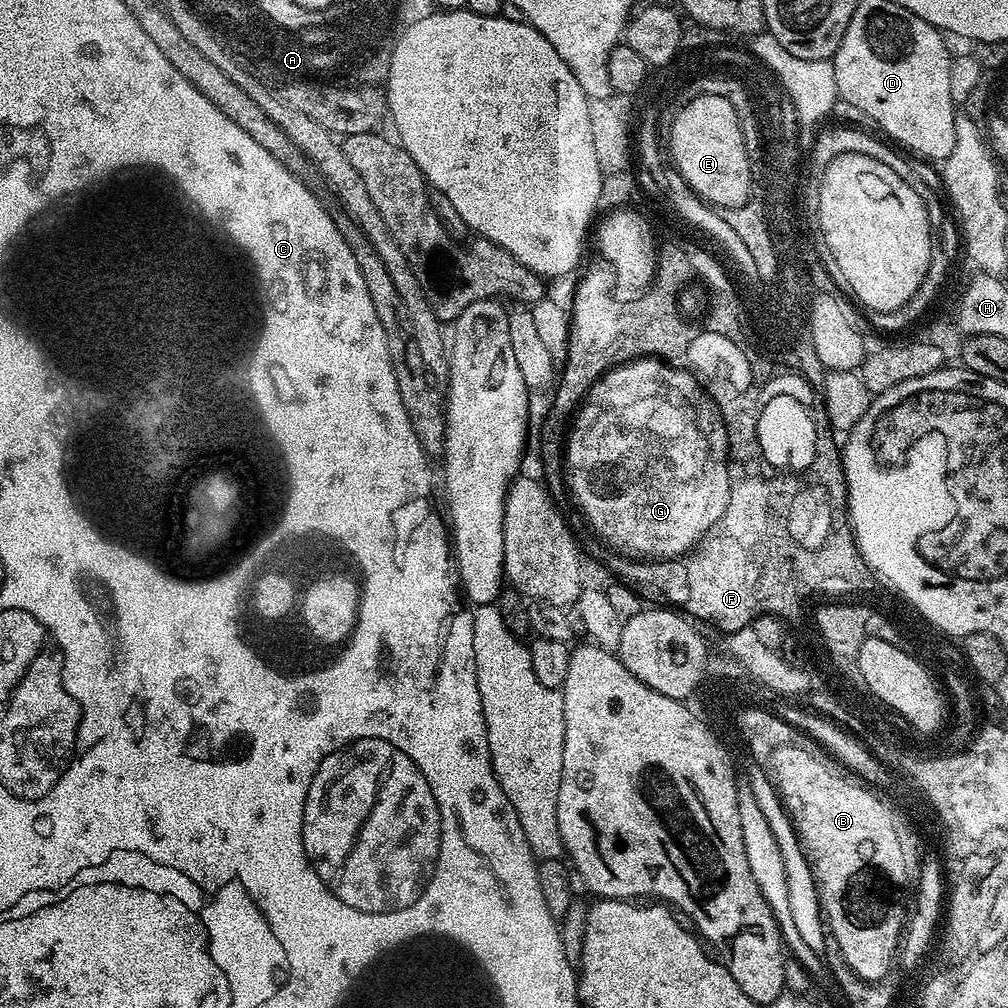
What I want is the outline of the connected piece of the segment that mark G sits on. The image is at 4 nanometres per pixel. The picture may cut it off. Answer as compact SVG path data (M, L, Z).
M641 358L629 360L628 363L622 364L618 368L608 369L600 377L600 381L592 385L590 395L575 413L574 423L571 425L566 441L566 488L567 491L572 491L573 498L580 503L580 508L584 511L585 518L592 523L593 530L604 539L605 545L611 546L621 553L635 554L646 560L672 560L675 556L683 556L685 552L692 551L711 528L720 521L726 505L734 495L730 490L728 470L720 473L718 469L708 465L727 465L730 460L728 428L720 413L721 407L709 395L708 389L704 388L690 371L683 367L681 367L682 369L675 367L678 367L675 363L665 362L663 359Z

